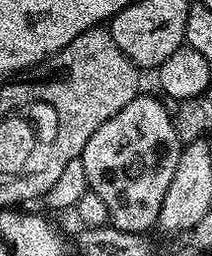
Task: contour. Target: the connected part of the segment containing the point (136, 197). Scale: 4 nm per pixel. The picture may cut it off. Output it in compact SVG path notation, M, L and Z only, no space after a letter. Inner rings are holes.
M146 93L135 96L89 137L80 159L88 188L104 201L108 222L113 227L146 234L158 224L161 204L182 148L170 110Z

